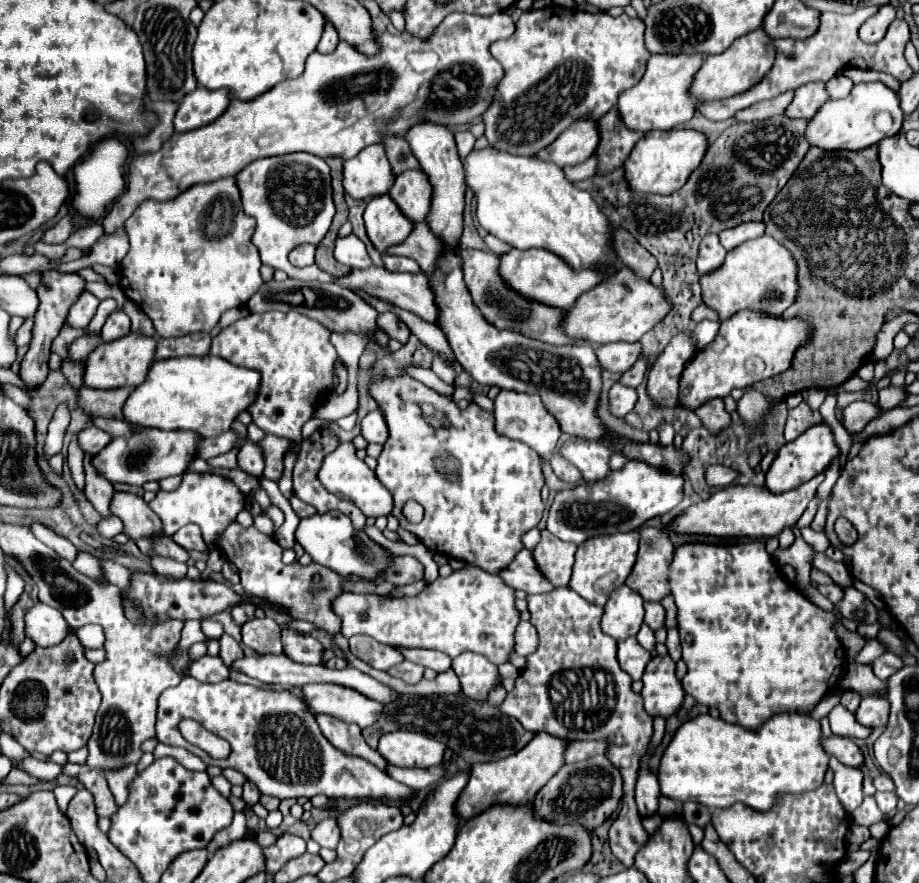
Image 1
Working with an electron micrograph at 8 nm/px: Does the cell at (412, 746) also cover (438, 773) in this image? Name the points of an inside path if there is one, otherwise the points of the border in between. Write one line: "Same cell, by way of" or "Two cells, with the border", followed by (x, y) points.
Two cells, with the border (387, 763), (392, 763), (396, 766), (401, 767), (418, 768), (429, 768), (441, 765)

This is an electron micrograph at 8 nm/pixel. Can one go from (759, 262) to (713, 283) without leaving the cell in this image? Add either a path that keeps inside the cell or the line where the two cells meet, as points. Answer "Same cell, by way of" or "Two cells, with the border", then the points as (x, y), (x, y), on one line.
Same cell, by way of (737, 272)

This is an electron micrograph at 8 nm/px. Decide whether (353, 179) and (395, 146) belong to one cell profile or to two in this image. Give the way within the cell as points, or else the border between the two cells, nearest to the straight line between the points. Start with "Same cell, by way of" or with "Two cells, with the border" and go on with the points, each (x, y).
Two cells, with the border (381, 143), (384, 145), (385, 155), (388, 157), (389, 167), (392, 167), (392, 174), (395, 177)

